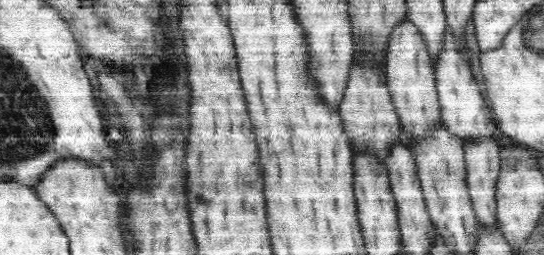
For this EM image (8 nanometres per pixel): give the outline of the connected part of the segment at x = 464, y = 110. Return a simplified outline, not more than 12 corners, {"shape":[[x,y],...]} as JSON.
{"shape":[[448,27],[435,68],[441,125],[467,141],[495,136],[496,119]]}

